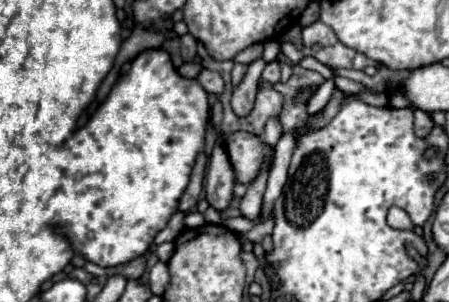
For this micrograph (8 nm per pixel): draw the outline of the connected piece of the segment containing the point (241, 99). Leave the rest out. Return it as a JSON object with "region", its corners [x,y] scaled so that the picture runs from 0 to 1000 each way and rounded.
{"region":[[[570,195],[566,209],[557,209],[543,262],[521,288],[517,354],[521,354],[526,381],[552,381],[557,361],[566,354],[566,328],[575,308],[575,275],[579,275],[579,248],[588,235],[588,215],[592,209],[584,195]]]}

